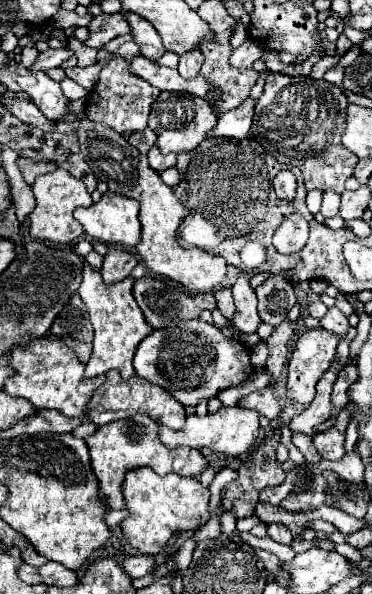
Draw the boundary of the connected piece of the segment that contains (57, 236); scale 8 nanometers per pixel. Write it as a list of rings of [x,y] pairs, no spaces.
[[[57,169],[57,171],[51,171],[51,173],[37,177],[31,191],[37,201],[35,211],[29,215],[31,237],[41,239],[41,241],[53,241],[53,243],[71,243],[83,235],[81,223],[75,221],[73,211],[77,207],[89,207],[93,201],[91,201],[91,195],[87,193],[81,179],[73,177],[65,169]]]

